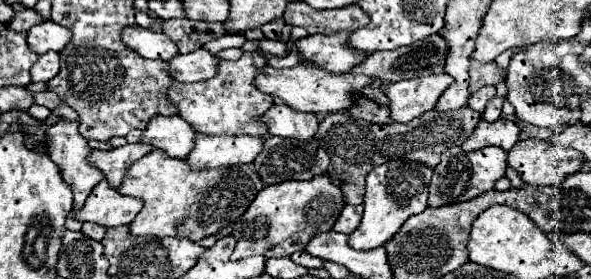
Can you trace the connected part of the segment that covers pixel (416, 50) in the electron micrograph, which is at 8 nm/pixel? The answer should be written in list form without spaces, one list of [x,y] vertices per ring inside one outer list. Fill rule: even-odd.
[[[441,34],[427,36],[425,40],[417,40],[417,44],[409,44],[409,48],[395,48],[389,52],[373,52],[363,64],[355,66],[355,74],[367,74],[381,78],[383,82],[397,82],[401,78],[419,78],[427,74],[441,74],[445,70],[445,56],[449,54],[447,40]]]

